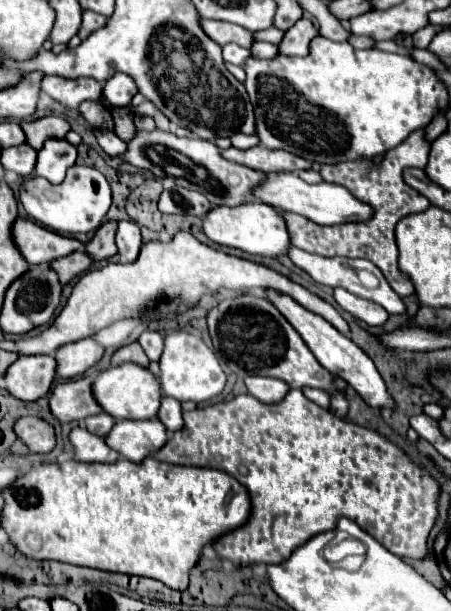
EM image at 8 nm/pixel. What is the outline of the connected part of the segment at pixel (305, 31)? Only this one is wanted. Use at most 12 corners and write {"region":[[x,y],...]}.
{"region":[[302,18],[286,30],[280,54],[306,56],[318,28]]}

